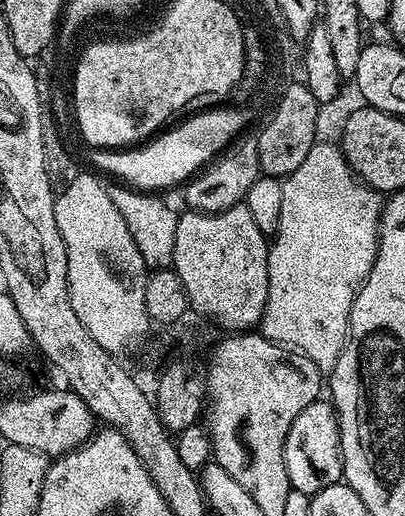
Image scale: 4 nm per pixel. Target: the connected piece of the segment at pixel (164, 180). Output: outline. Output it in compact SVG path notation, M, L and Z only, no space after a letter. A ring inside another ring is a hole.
M252 107L217 108L201 112L189 120L181 123L179 126L162 131L153 139L145 142L143 145L132 148L109 149L104 147L95 147L84 141L80 128L77 124L71 126L71 132L67 131L61 136L62 146L65 148L71 159L78 162L81 166L86 166L95 170L99 168L103 172L109 172L119 178L122 183L140 189L144 192L159 192L161 188L169 188L175 184L182 185L188 181L195 173L198 173L209 161L212 161L223 148L224 150L243 132L241 131L253 118L254 109Z

